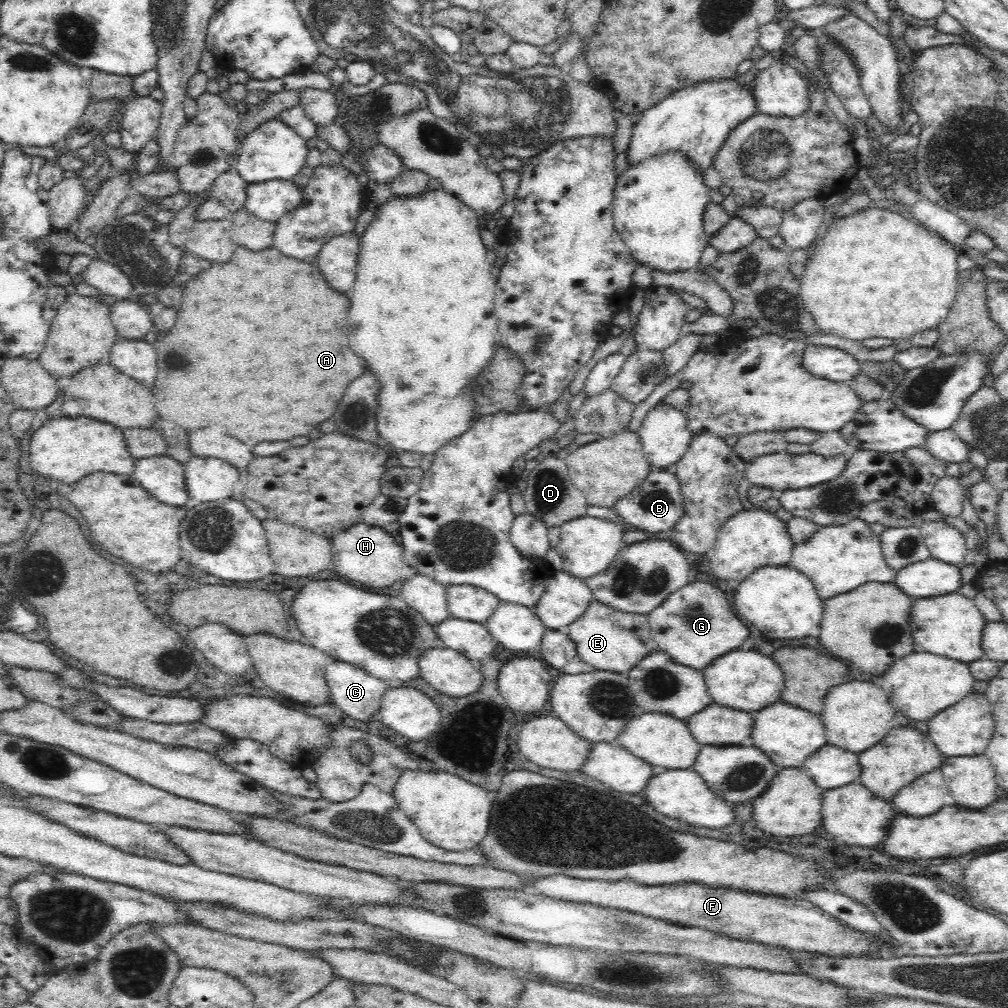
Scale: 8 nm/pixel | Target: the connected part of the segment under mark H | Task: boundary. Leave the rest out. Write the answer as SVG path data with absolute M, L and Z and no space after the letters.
M364 523L356 524L341 533L332 535L329 541L332 551L332 569L340 576L371 589L386 588L402 579L401 568L405 565L403 547L382 527Z

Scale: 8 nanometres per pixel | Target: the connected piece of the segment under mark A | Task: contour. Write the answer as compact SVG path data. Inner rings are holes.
M237 247L230 262L213 263L212 266L214 268L208 268L206 272L188 281L182 296L182 308L177 312L178 320L174 328L166 332L160 342L153 342L156 349L157 372L149 389L154 397L154 410L158 414L158 420L172 422L184 430L206 428L210 424L222 424L228 428L226 432L230 436L242 440L244 444L251 447L255 447L262 441L278 442L278 440L290 440L294 436L308 434L312 428L316 428L320 422L324 422L326 418L334 414L336 402L342 398L348 382L352 382L366 370L366 364L362 362L362 358L354 356L352 350L348 348L348 338L346 338L348 298L344 294L334 292L314 264L286 258L274 247L264 249L262 252L250 252L246 247Z

